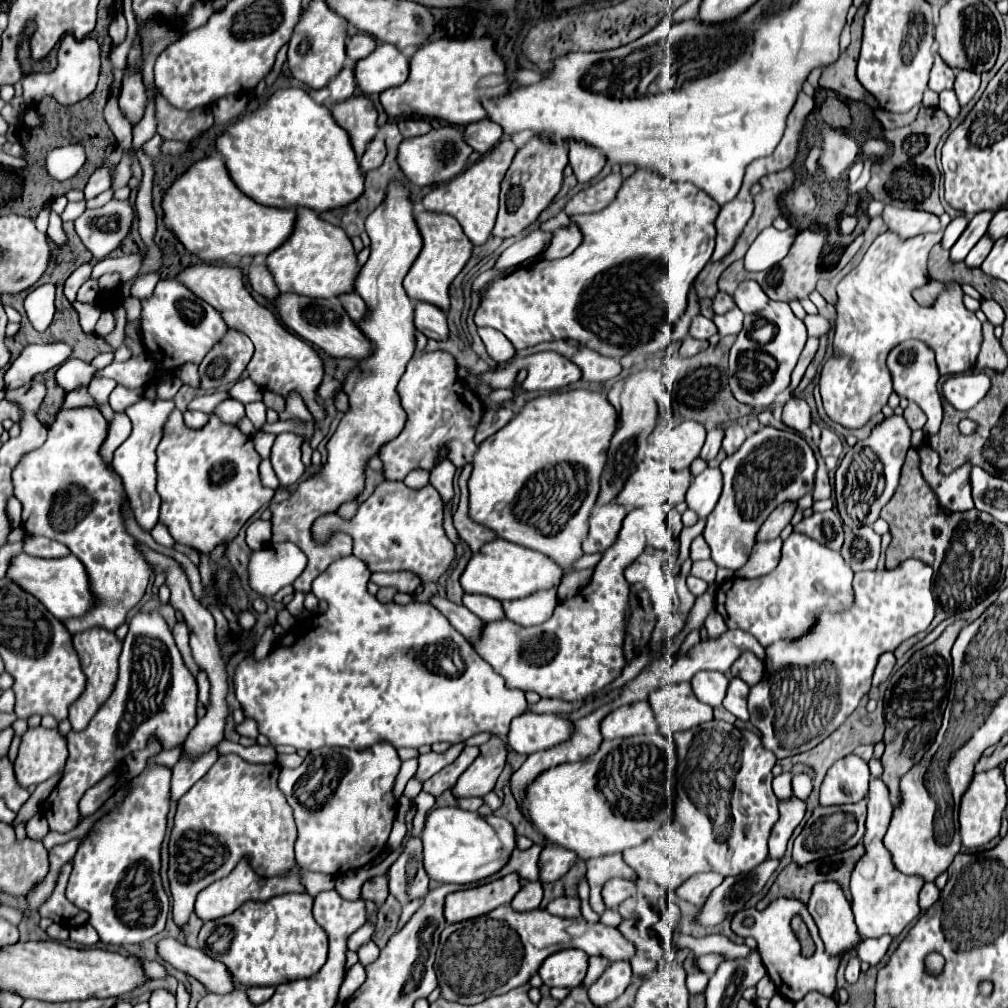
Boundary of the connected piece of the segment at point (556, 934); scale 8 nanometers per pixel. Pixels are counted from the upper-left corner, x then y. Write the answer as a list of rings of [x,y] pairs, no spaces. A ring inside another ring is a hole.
[[[501,905],[487,915],[451,923],[441,933],[437,953],[437,981],[441,995],[463,1005],[481,1003],[491,995],[503,995],[525,985],[541,967],[541,963],[561,949],[581,949],[587,955],[601,955],[609,961],[631,959],[633,947],[615,927],[589,923],[581,937],[569,937],[565,931],[571,919],[555,917],[545,909],[517,913],[511,905]]]

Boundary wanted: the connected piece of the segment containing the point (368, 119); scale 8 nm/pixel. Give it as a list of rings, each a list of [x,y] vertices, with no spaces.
[[[359,95],[347,99],[345,103],[337,103],[337,107],[333,109],[333,119],[349,133],[351,147],[357,159],[361,159],[367,145],[377,135],[377,111],[371,99]]]

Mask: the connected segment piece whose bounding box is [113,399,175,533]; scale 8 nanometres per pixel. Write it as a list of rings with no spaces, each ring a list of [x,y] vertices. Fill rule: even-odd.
[[[139,399],[135,405],[127,407],[127,415],[133,423],[133,431],[131,435],[115,449],[115,457],[113,457],[113,469],[115,473],[121,477],[125,493],[131,501],[131,511],[139,523],[139,527],[147,533],[151,533],[151,529],[157,525],[159,521],[159,505],[161,505],[161,497],[155,489],[157,485],[157,471],[155,471],[155,449],[161,441],[161,431],[163,425],[167,421],[167,417],[171,415],[171,411],[175,409],[173,401],[151,401],[151,399]]]

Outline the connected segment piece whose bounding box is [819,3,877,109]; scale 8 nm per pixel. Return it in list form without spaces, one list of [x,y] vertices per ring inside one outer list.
[[[863,3],[857,13],[855,13],[853,22],[851,23],[851,45],[839,55],[837,61],[829,63],[819,79],[819,87],[823,89],[831,89],[847,99],[855,99],[855,101],[865,101],[867,105],[871,105],[873,109],[877,107],[877,101],[863,89],[863,85],[857,81],[855,75],[855,65],[857,65],[857,57],[859,57],[863,19],[867,11],[867,5]]]

